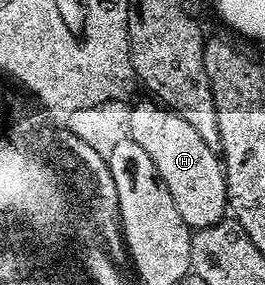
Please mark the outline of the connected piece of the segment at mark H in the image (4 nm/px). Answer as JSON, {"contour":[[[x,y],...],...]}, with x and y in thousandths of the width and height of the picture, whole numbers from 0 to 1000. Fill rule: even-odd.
{"contour":[[[558,351],[506,368],[479,396],[487,481],[566,540],[566,568],[581,568],[626,667],[642,667],[642,695],[657,695],[657,723],[672,723],[672,751],[687,751],[713,804],[808,793],[849,768],[864,740],[860,621],[845,614],[834,551],[777,512],[758,474],[672,396],[611,361]]]}

